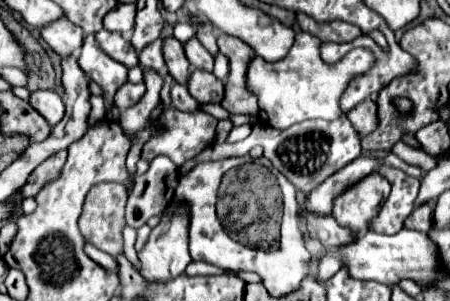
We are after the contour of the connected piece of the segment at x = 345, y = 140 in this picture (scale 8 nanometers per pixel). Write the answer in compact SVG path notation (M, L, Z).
M339 117L335 121L323 121L323 119L311 119L311 121L303 121L297 123L289 129L273 129L267 125L257 123L253 127L253 133L237 143L213 143L211 147L207 147L201 155L197 155L195 159L187 161L181 167L181 173L185 173L189 167L193 167L199 161L209 161L209 159L223 159L223 157L239 157L239 155L247 155L255 145L261 145L265 149L265 157L301 191L309 193L311 189L315 189L315 185L319 185L321 181L325 181L331 173L343 169L347 163L351 163L353 159L357 159L361 155L361 137L359 133L353 129L351 121L347 121L347 117Z

